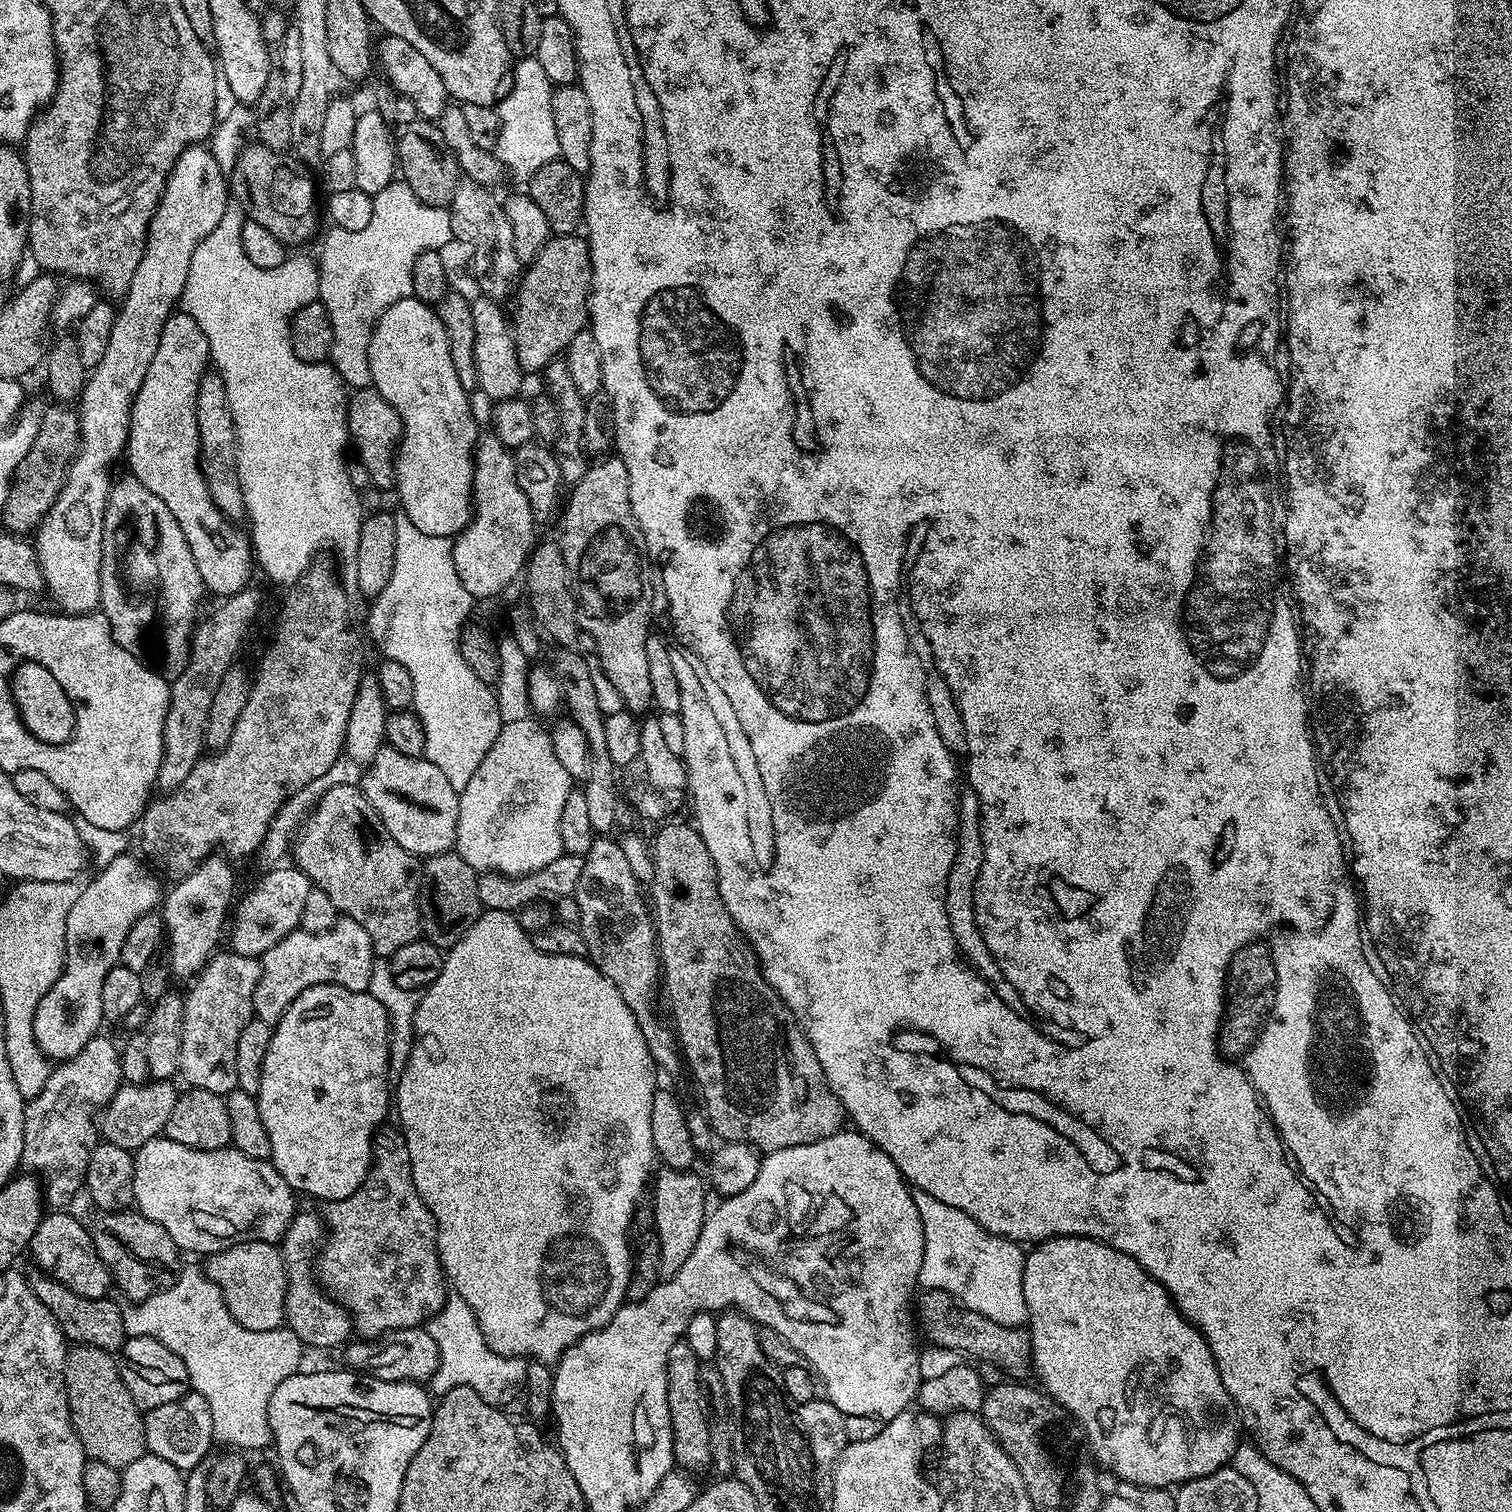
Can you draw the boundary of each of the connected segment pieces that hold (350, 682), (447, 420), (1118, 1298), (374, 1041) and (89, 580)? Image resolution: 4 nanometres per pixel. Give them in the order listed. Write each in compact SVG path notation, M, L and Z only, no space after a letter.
M313 562L308 569L298 578L296 584L287 589L284 596L284 605L280 608L280 613L276 616L276 625L272 628L272 641L268 644L268 649L264 652L264 657L260 660L260 670L251 681L246 698L246 706L242 706L242 714L238 714L238 722L234 722L234 732L230 734L230 740L226 746L219 749L215 754L201 755L196 761L194 770L186 774L186 782L178 786L174 791L167 793L163 798L153 799L145 808L143 816L138 821L140 828L140 848L145 852L147 863L151 865L157 873L169 876L169 881L175 882L186 878L201 864L208 856L213 855L217 850L221 853L232 856L248 856L252 851L259 849L264 842L264 835L268 833L268 825L276 818L276 811L284 805L292 792L296 792L300 787L306 786L308 782L319 778L330 766L334 765L336 760L341 759L344 751L344 739L346 738L346 726L350 722L350 710L354 706L356 690L360 685L362 669L360 663L363 662L364 656L360 653L360 636L354 629L348 628L348 607L350 601L341 584L339 575L328 564Z
M409 298L394 302L376 319L370 338L370 374L372 387L398 410L404 427L400 446L396 449L396 482L394 492L400 495L402 514L422 530L422 534L455 538L472 521L472 479L474 478L476 416L468 401L469 389L458 382L454 361L450 358L450 342L435 307Z
M1055 1236L1039 1241L1025 1255L1022 1282L1028 1307L1026 1324L1030 1329L1030 1364L1036 1367L1036 1376L1040 1379L1039 1387L1072 1413L1084 1434L1093 1461L1103 1471L1105 1468L1106 1471L1113 1472L1116 1480L1125 1480L1138 1486L1171 1489L1188 1480L1214 1474L1214 1470L1225 1467L1231 1461L1234 1450L1242 1442L1242 1425L1236 1403L1232 1401L1226 1386L1222 1386L1214 1354L1210 1354L1210 1346L1200 1330L1188 1323L1183 1314L1176 1309L1176 1303L1172 1301L1168 1291L1151 1274L1142 1270L1142 1266L1138 1266L1134 1258L1106 1246L1101 1240L1081 1236Z
M319 984L310 986L290 1002L290 1006L282 1014L272 1030L270 1046L266 1049L266 1058L262 1058L262 1082L256 1091L256 1105L258 1114L262 1118L262 1126L266 1126L266 1134L270 1134L270 1150L272 1151L270 1163L276 1167L286 1178L286 1182L292 1187L293 1192L308 1196L317 1196L323 1202L350 1198L368 1173L368 1167L372 1164L372 1138L378 1129L385 1123L384 1115L390 1112L390 1081L388 1078L388 1015L369 992L358 992L350 988L344 988L340 984Z
M204 146L187 148L172 167L162 198L148 224L142 262L138 262L138 270L134 270L134 278L130 278L128 291L122 297L124 305L119 305L116 313L106 354L102 354L102 362L91 369L84 381L84 391L78 401L80 450L68 468L56 501L34 533L44 588L61 613L83 614L93 611L100 603L104 511L114 479L112 467L128 447L132 398L138 394L142 378L146 378L146 370L150 370L150 362L154 362L162 326L166 326L180 304L180 295L190 274L190 258L198 242L218 226L229 206L230 184L212 151Z

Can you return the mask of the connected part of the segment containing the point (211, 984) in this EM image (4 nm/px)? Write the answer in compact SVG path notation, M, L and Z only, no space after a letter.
M231 950L217 951L212 959L200 969L198 975L191 981L192 989L186 992L184 996L184 1021L182 1022L182 1054L180 1055L179 1075L184 1075L185 1085L197 1088L198 1090L210 1090L210 1094L218 1094L227 1097L229 1092L237 1091L236 1083L238 1082L238 1065L234 1063L234 1057L238 1055L238 1037L241 1036L242 1030L254 1018L252 1010L252 995L254 994L254 986L258 986L258 978L260 977L260 961L255 956L247 956L246 954L238 954Z

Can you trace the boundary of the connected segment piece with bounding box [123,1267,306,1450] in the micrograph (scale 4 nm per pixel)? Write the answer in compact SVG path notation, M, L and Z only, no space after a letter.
M185 1267L179 1278L166 1290L139 1302L129 1303L123 1309L124 1330L128 1336L149 1336L162 1346L174 1350L186 1365L186 1374L191 1391L202 1394L210 1405L210 1418L214 1418L214 1437L224 1446L236 1450L244 1448L264 1448L272 1444L272 1431L268 1407L270 1394L278 1390L281 1382L286 1382L295 1372L301 1371L300 1359L306 1353L305 1345L287 1327L281 1326L269 1332L246 1330L232 1317L224 1305L222 1290L199 1267Z

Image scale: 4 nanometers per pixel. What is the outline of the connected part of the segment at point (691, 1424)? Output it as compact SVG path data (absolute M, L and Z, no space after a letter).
M684 1339L670 1346L666 1354L666 1402L670 1410L670 1430L672 1431L672 1454L681 1469L709 1467L712 1459L710 1426L708 1425L708 1402L704 1395L704 1385L700 1382L702 1362L690 1350Z

